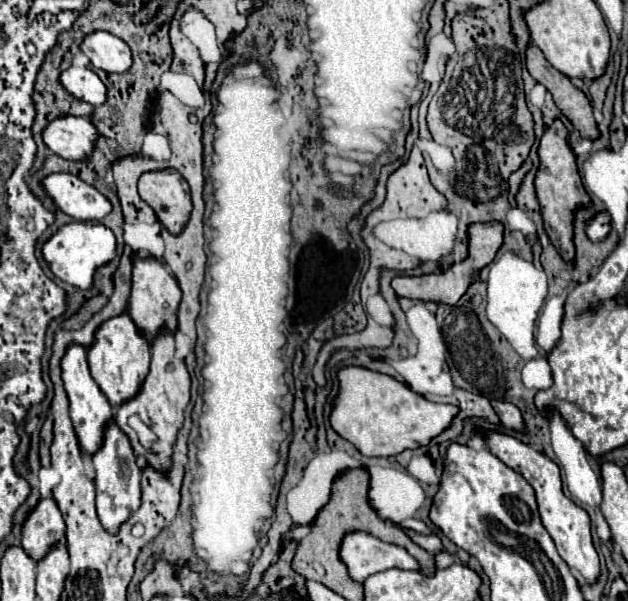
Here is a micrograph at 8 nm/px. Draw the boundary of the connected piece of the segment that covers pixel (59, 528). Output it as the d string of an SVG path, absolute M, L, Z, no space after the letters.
M41 499L23 525L21 547L33 561L43 559L55 543L65 541L65 523L53 499Z

